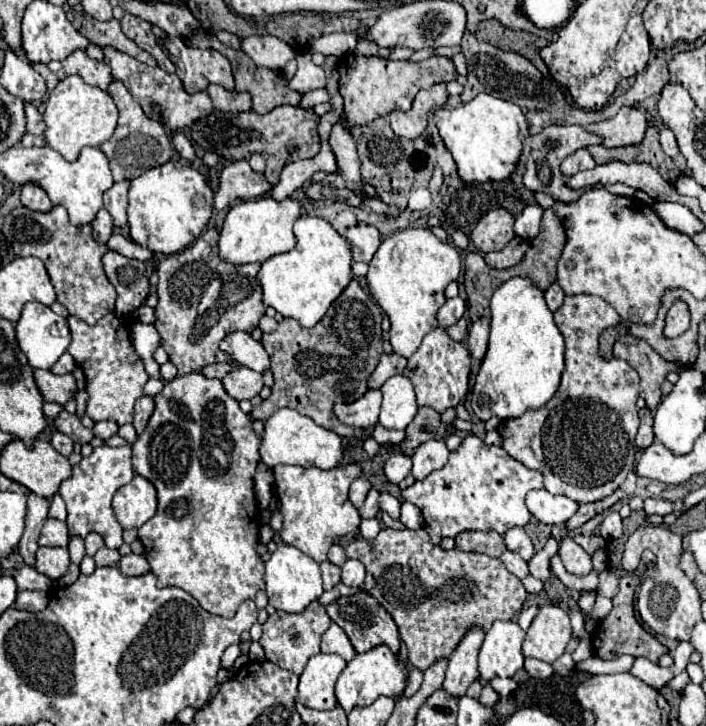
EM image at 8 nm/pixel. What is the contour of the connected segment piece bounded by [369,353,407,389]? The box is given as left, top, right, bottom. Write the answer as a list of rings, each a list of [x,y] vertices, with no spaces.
[[[395,353],[383,355],[381,361],[379,361],[379,365],[377,365],[377,369],[369,377],[369,389],[379,389],[389,377],[393,377],[397,373],[403,373],[405,365],[407,365],[405,357],[399,357]]]

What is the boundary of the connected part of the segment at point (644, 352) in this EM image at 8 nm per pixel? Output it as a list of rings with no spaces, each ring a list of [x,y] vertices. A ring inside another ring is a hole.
[[[631,335],[621,337],[613,345],[613,357],[627,361],[641,379],[639,395],[647,401],[647,409],[657,409],[661,401],[661,383],[669,371],[681,371],[677,363],[669,363],[659,353],[655,353],[643,339],[635,339]]]

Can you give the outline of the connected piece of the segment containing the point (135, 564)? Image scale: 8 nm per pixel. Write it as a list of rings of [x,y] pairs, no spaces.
[[[133,553],[121,557],[121,561],[119,561],[119,569],[121,569],[123,575],[129,575],[129,577],[145,575],[145,573],[151,571],[147,559],[145,559],[143,555],[133,555]]]

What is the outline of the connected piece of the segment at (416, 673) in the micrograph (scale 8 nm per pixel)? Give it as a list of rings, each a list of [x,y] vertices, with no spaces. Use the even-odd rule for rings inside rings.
[[[409,669],[409,675],[407,675],[407,687],[403,691],[405,697],[411,697],[423,683],[423,671],[419,669]]]

